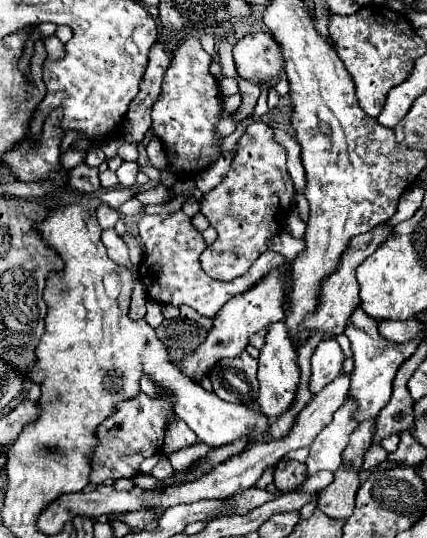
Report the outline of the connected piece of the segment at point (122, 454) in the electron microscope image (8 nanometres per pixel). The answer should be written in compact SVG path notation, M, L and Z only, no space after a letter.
M141 392L131 402L121 402L121 406L117 406L117 414L109 416L99 426L101 444L93 454L93 470L89 476L91 484L101 484L107 478L133 478L139 472L139 464L145 458L161 452L167 418L171 414L173 406L169 402L169 396L165 394L161 394L159 398L149 398Z

